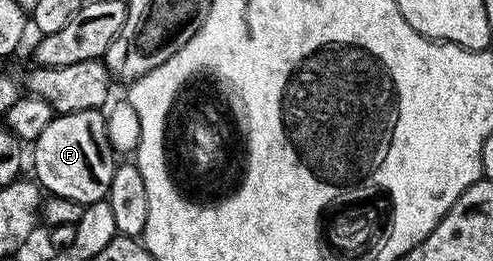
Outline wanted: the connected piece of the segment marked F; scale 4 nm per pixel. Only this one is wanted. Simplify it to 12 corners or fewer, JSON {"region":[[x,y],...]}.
{"region":[[106,113],[54,115],[33,141],[32,175],[50,197],[109,195]]}

